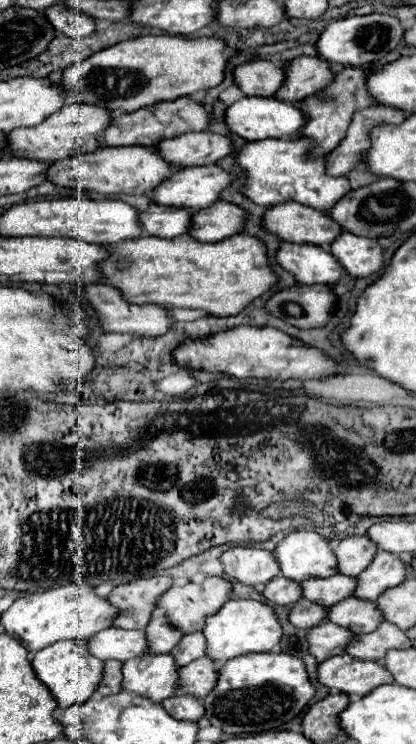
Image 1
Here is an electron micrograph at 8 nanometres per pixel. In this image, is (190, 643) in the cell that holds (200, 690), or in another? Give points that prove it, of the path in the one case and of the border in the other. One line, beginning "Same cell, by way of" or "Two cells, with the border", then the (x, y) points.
Two cells, with the border (178, 669), (187, 666), (187, 664), (197, 660), (197, 658), (205, 656)

